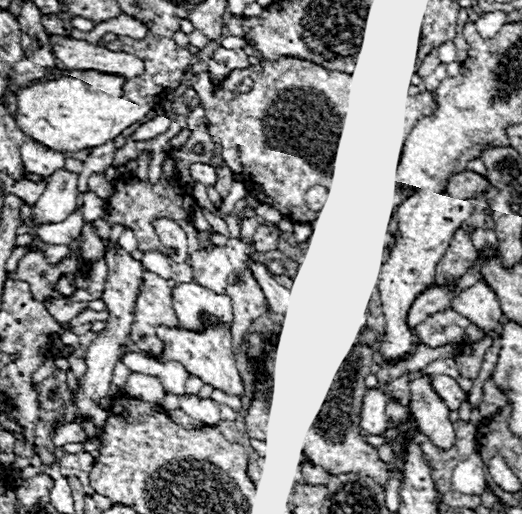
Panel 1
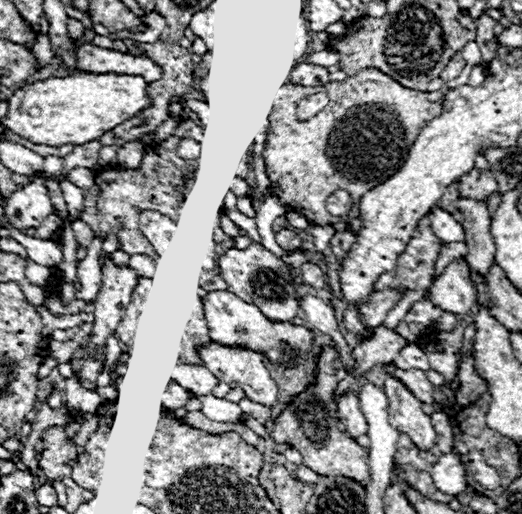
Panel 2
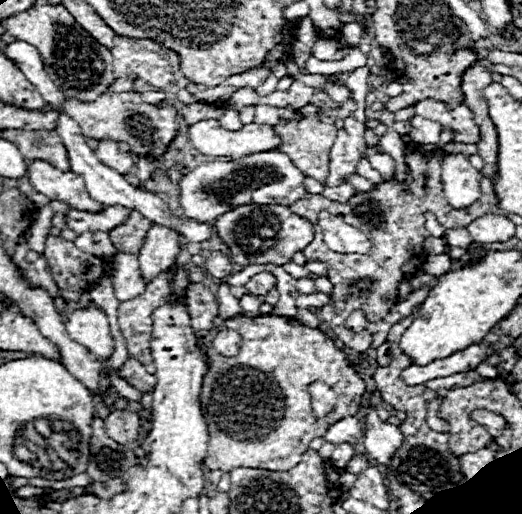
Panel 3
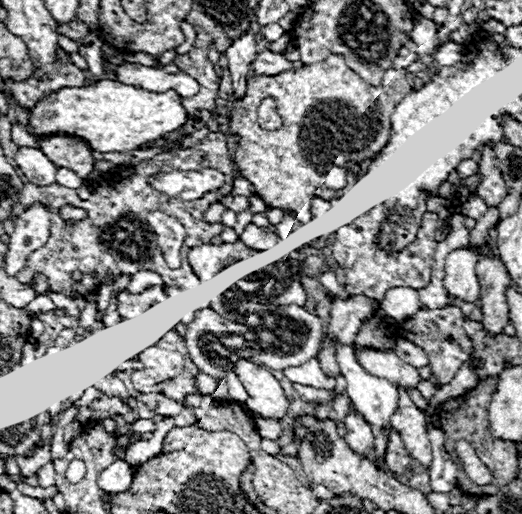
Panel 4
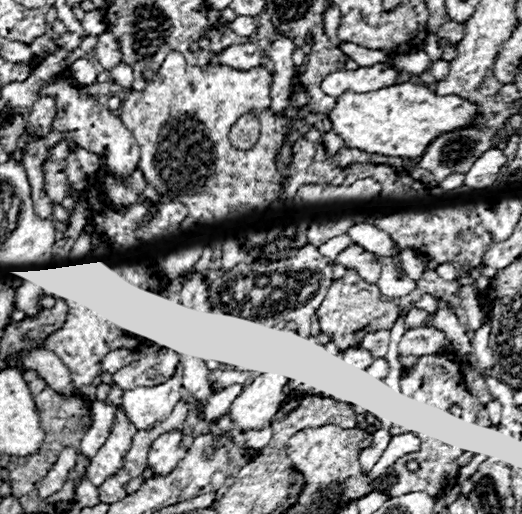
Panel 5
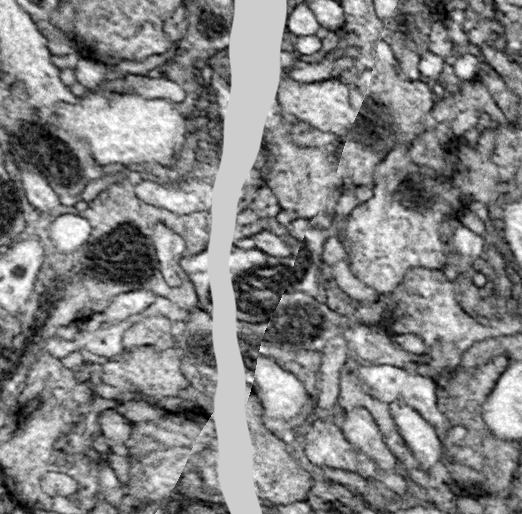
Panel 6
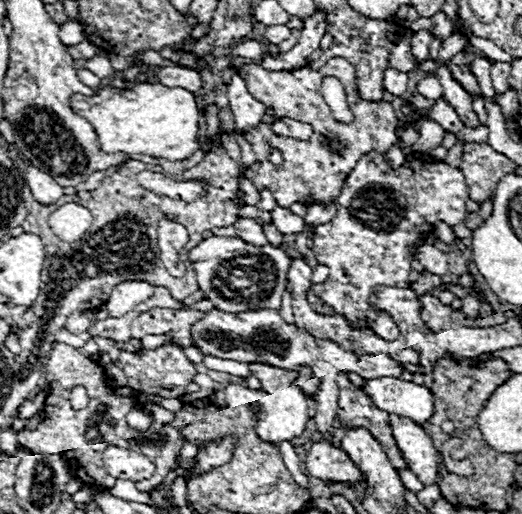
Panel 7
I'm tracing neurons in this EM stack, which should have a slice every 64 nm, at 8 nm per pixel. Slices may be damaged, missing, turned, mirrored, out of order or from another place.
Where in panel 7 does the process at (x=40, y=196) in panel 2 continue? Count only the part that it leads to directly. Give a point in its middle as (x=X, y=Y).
(x=14, y=268)

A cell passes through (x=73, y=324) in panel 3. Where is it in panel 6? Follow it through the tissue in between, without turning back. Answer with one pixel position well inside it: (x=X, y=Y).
(x=469, y=246)

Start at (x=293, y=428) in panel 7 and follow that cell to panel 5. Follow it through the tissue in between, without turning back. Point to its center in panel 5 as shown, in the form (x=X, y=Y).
(x=253, y=408)

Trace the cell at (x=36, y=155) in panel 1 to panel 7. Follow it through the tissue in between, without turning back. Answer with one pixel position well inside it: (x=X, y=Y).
(x=43, y=188)

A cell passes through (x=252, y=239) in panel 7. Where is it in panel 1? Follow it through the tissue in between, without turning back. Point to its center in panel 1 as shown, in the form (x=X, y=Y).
(x=266, y=240)

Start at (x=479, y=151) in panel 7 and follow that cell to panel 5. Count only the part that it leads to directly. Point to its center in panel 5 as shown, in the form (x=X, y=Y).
(x=56, y=185)

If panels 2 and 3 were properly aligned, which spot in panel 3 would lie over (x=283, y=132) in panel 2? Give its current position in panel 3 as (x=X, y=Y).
(x=325, y=369)

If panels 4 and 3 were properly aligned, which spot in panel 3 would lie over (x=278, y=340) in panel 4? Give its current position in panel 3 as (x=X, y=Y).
(x=213, y=185)

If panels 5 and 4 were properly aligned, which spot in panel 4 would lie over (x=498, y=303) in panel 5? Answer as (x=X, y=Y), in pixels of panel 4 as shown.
(x=11, y=336)

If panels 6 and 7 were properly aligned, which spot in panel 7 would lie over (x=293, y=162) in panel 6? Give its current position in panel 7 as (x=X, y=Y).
(x=267, y=151)

